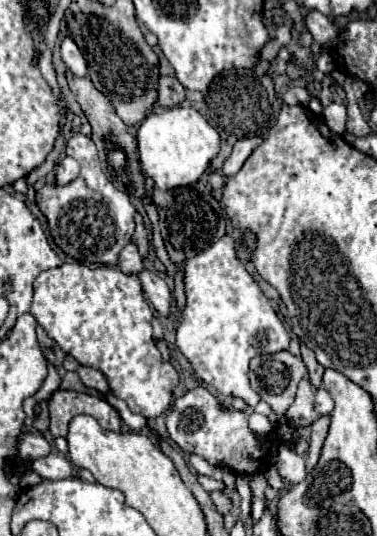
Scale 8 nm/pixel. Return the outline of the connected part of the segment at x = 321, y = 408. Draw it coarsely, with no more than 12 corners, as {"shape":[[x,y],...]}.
{"shape":[[318,388],[314,408],[320,416],[330,414],[334,400]]}

